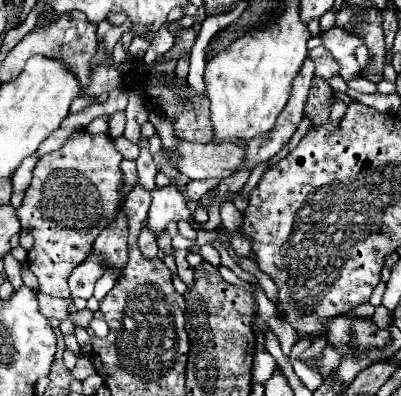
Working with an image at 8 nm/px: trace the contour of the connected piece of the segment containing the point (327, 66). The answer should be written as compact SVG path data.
M324 46L310 50L310 56L316 64L316 76L330 80L334 74L338 74L338 62L332 58L332 54Z

